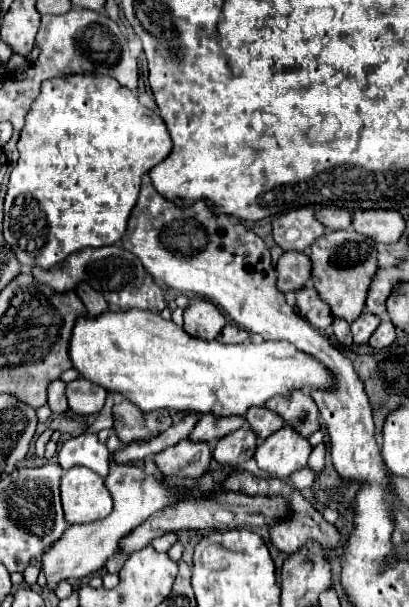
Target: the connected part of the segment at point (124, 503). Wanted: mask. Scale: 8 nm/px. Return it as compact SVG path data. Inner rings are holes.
M114 433L108 437L106 447L110 451L110 473L104 479L104 483L114 499L114 511L106 519L100 519L100 521L70 525L64 531L64 537L60 537L60 541L56 541L56 545L52 545L52 549L48 549L48 553L44 553L42 569L46 573L48 587L56 585L62 579L76 581L76 579L84 579L88 575L94 575L98 569L104 567L104 563L112 555L118 553L120 539L124 539L128 533L132 533L152 513L168 507L168 505L178 503L186 495L184 485L166 481L162 475L148 475L142 467L136 467L136 465L116 465L112 455L116 451L124 449L124 443Z

